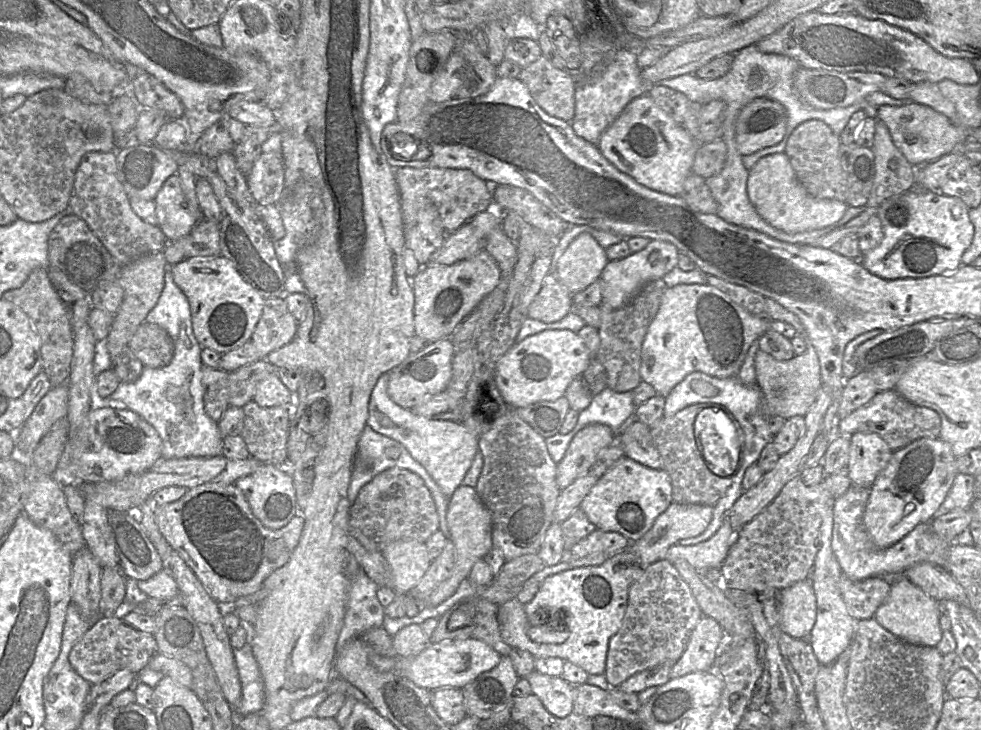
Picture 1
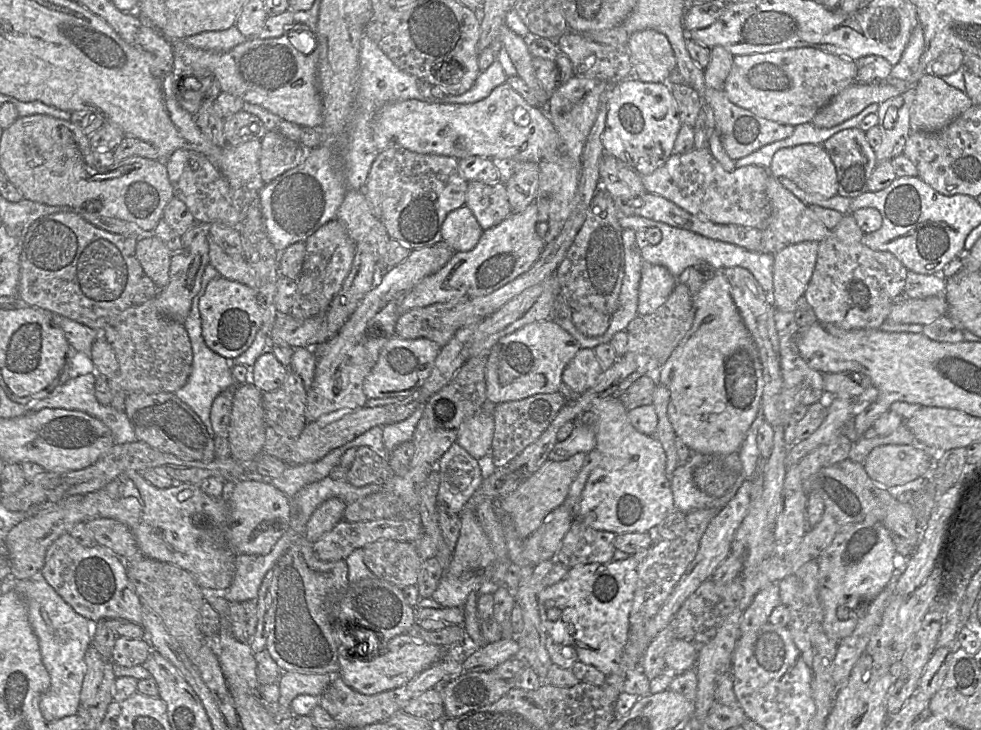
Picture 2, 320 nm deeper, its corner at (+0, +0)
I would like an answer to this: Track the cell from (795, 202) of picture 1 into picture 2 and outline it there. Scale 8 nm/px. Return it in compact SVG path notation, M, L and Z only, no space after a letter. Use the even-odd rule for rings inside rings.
M801 144L779 149L767 171L774 177L791 180L806 193L824 198L837 194L836 169L822 145Z

